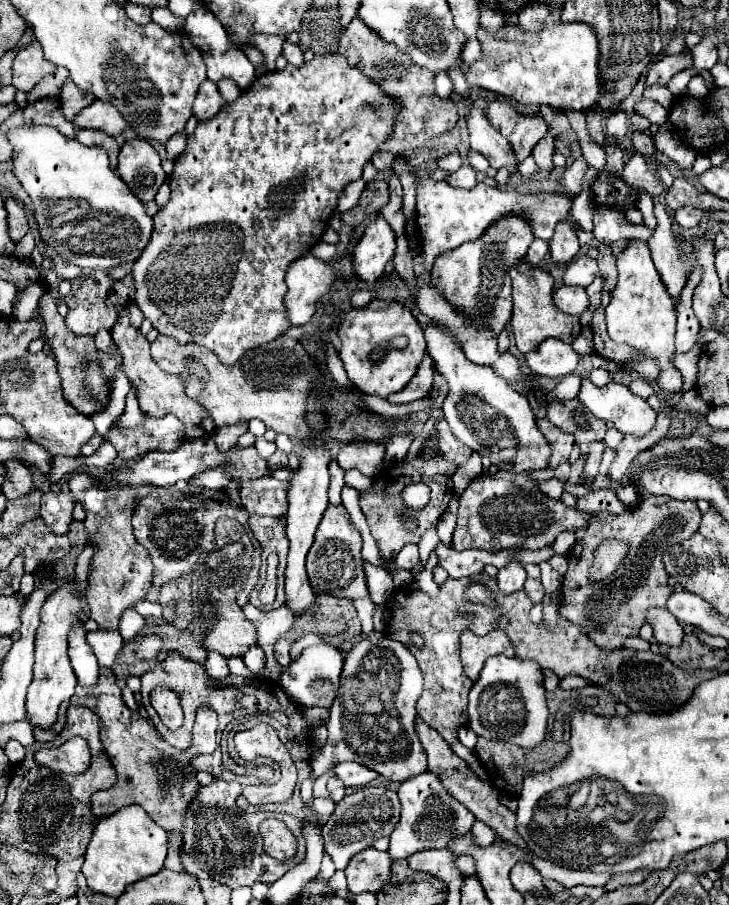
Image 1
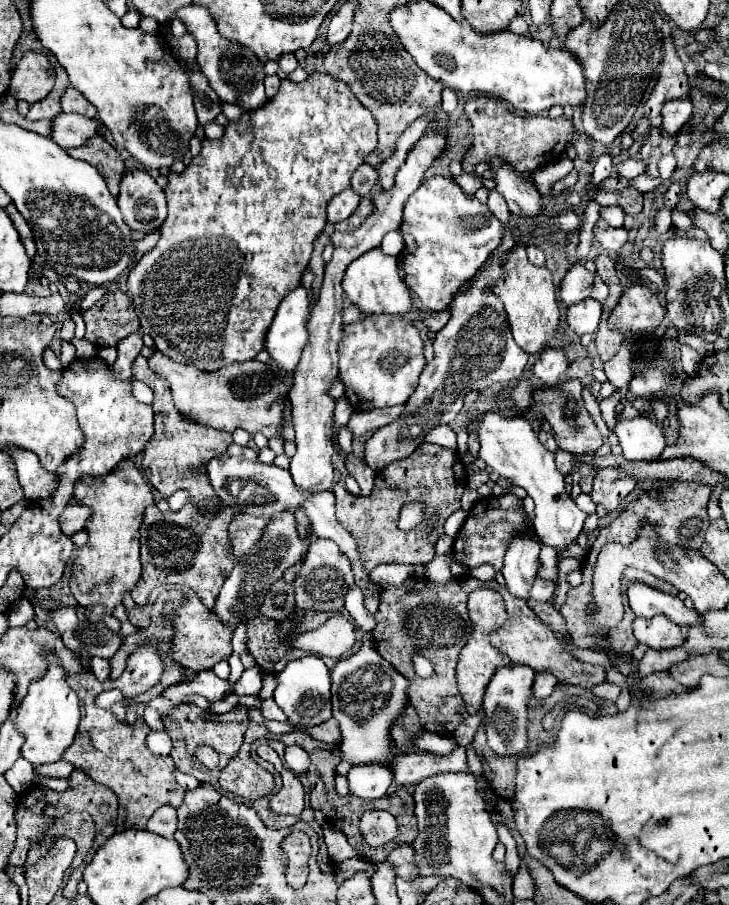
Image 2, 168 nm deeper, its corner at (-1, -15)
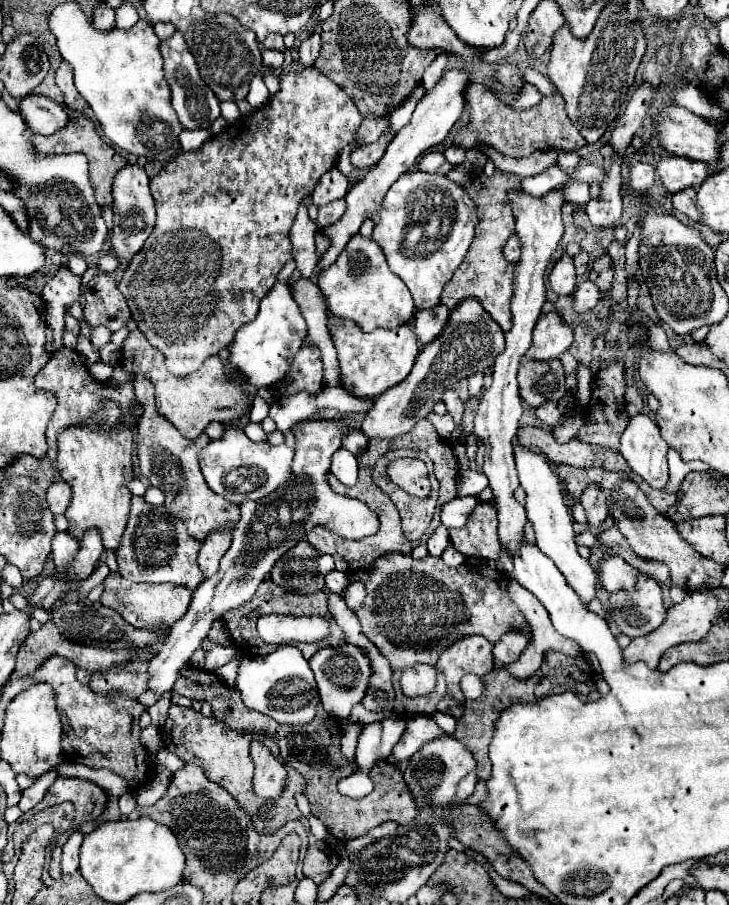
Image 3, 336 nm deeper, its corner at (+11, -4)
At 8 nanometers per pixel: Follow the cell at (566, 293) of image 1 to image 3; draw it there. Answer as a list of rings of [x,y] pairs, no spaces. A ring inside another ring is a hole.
[[[586,279],[586,281],[582,281],[582,283],[578,285],[578,291],[574,293],[574,309],[576,309],[578,313],[584,313],[584,311],[592,309],[594,305],[598,305],[602,297],[604,297],[604,295],[602,295],[602,291],[598,289],[598,285]]]

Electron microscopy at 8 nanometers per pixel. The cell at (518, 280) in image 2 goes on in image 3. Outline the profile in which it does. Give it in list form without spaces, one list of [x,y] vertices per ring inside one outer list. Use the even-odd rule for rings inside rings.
[[[496,169],[492,177],[486,177],[482,171],[470,173],[470,181],[464,187],[464,191],[474,201],[480,223],[476,225],[474,241],[462,265],[456,269],[454,277],[442,291],[442,305],[446,305],[448,309],[456,309],[464,299],[476,297],[482,303],[482,307],[488,311],[488,315],[500,325],[502,331],[508,331],[512,325],[510,299],[512,299],[514,265],[506,263],[506,259],[502,257],[502,245],[506,243],[506,239],[514,235],[514,215],[512,215],[512,203],[508,199],[508,193],[512,189],[520,189],[520,177],[514,173],[502,173],[500,169]]]

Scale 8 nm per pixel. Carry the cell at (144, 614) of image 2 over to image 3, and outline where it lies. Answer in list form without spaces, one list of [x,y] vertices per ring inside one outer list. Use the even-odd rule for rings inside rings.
[[[110,573],[104,579],[104,593],[100,597],[100,603],[118,611],[126,621],[130,621],[130,625],[134,625],[138,629],[140,627],[152,629],[158,619],[164,619],[168,625],[178,621],[178,617],[182,617],[182,613],[186,613],[186,609],[188,609],[190,593],[192,591],[186,587],[176,587],[176,585],[166,585],[166,583],[162,583],[162,585],[132,583],[132,581],[124,581],[118,573]]]

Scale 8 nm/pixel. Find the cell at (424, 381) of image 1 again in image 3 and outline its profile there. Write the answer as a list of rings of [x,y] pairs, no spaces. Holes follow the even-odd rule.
[[[302,421],[294,427],[296,437],[296,455],[292,461],[292,477],[282,483],[270,497],[260,501],[242,501],[240,523],[234,529],[234,539],[230,549],[226,551],[220,569],[204,579],[198,589],[192,593],[190,607],[186,615],[182,615],[174,625],[166,645],[160,647],[158,657],[154,657],[148,665],[148,689],[158,697],[174,687],[178,677],[178,669],[190,661],[192,653],[200,647],[202,639],[208,635],[212,623],[222,619],[228,609],[234,609],[248,601],[258,585],[268,577],[272,565],[298,541],[306,537],[312,527],[324,527],[344,539],[362,539],[366,535],[374,535],[380,529],[378,515],[362,501],[344,497],[332,491],[328,483],[330,459],[334,451],[340,449],[344,435],[348,433],[346,421]]]

